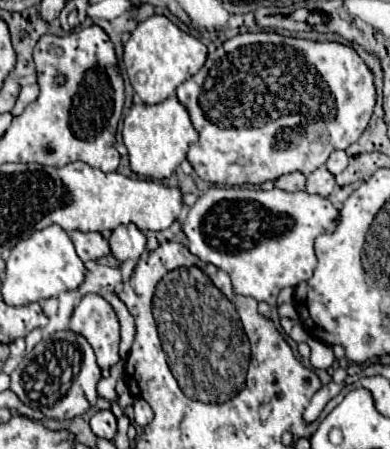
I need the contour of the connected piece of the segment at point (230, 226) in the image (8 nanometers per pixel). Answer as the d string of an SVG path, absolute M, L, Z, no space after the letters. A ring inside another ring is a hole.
M220 186L204 192L198 202L190 208L184 220L184 234L188 236L188 250L196 254L202 262L212 262L214 266L226 270L232 278L236 294L252 296L254 300L264 300L270 306L276 306L276 298L282 288L298 286L312 278L316 268L314 240L320 234L336 230L336 218L340 216L338 208L324 196L308 192L282 192L278 188L266 192L258 188L242 186Z

